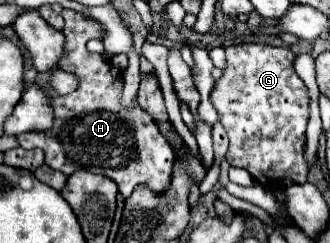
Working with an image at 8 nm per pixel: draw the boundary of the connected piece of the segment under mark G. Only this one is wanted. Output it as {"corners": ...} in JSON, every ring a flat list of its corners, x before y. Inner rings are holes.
{"corners":[[241,43,241,45,229,45,227,47,227,67,223,77,215,83,215,89,211,93,211,101,219,113,219,121,225,125,225,131,229,135,229,151,227,151,227,161,233,167,241,167,247,169,251,173,251,177,255,179,255,183,259,183,261,187,265,187,271,193,277,191,285,191,287,187,291,187,293,183,303,183,307,177,307,169,311,167,311,163,305,161,305,127,307,127,307,119,309,119,309,97,307,97,307,87,301,81,301,77,295,73,293,69,293,61,295,61,295,53,289,47,271,47,271,45,263,45,263,43]]}

